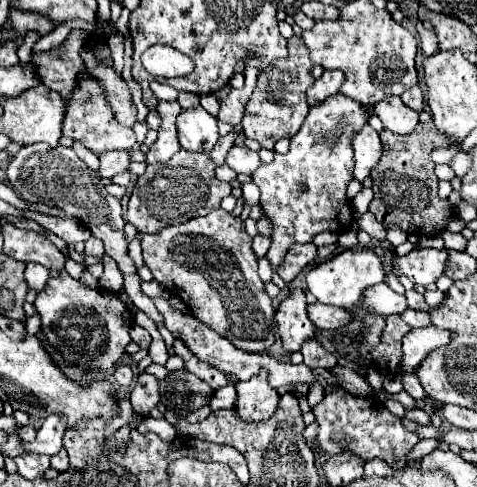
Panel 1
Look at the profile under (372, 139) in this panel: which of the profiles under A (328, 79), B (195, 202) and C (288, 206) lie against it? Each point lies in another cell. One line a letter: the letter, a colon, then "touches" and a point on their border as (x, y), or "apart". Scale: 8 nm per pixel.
A: apart
B: apart
C: touches (353, 150)

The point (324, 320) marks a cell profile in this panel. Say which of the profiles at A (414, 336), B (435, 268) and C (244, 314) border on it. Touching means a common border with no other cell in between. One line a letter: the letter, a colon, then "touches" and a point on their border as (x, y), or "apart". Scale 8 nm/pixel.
A: apart
B: apart
C: apart

